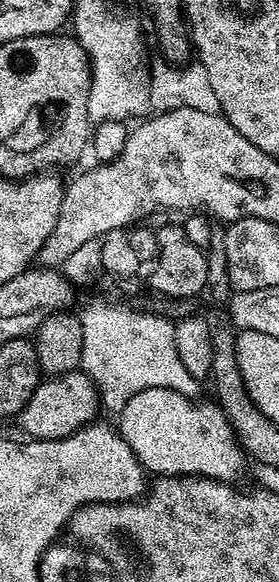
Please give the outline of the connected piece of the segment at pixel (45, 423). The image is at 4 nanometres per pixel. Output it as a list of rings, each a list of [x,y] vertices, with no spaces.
[[[77,369],[45,378],[28,404],[20,410],[18,422],[28,439],[65,439],[93,422],[97,418],[96,410],[101,410],[101,407],[100,395],[92,379],[85,371]]]

